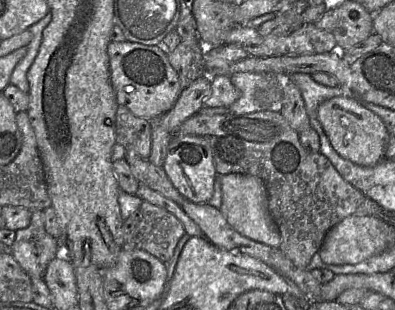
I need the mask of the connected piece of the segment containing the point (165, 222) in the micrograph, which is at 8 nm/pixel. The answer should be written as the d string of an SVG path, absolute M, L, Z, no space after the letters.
M143 200L139 208L123 223L124 250L143 250L164 263L168 263L179 240L185 234L183 224L173 214L165 209Z

